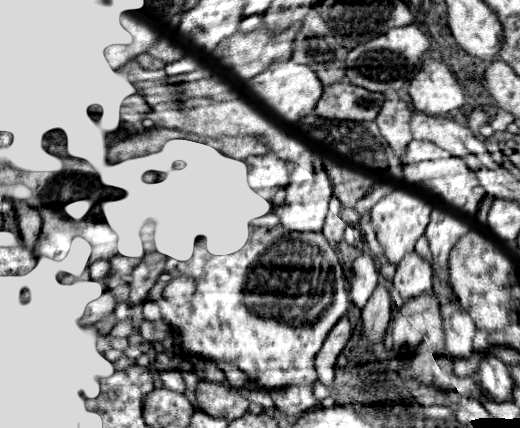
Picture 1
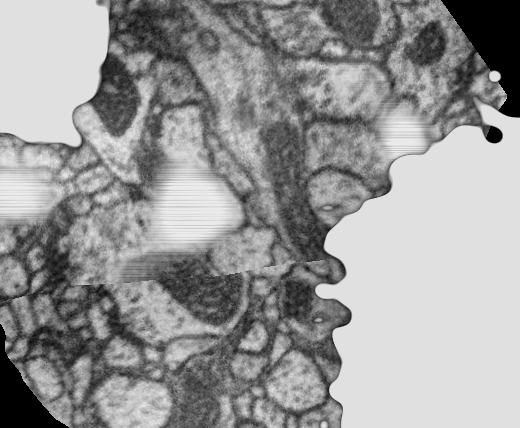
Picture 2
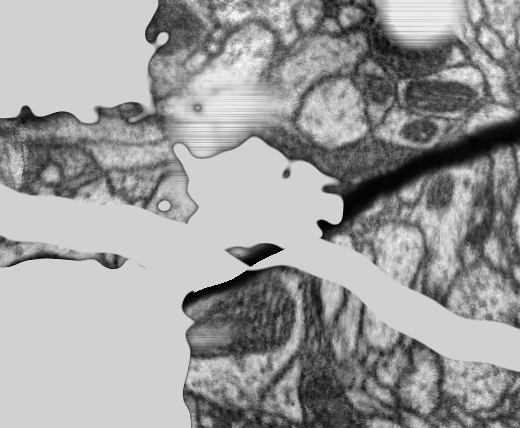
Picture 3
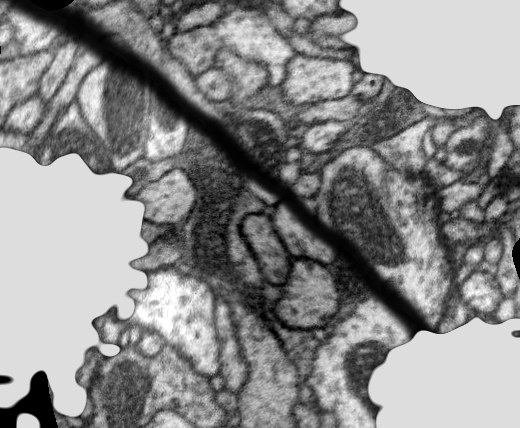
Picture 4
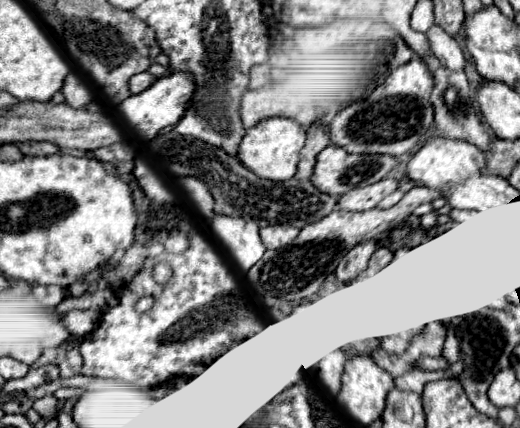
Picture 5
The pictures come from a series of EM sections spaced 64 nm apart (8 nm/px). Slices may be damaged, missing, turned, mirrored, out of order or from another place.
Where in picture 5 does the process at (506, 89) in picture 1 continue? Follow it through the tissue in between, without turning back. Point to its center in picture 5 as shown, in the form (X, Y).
(519, 178)

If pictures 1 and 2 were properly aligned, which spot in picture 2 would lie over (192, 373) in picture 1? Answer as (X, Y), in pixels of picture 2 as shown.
(50, 276)

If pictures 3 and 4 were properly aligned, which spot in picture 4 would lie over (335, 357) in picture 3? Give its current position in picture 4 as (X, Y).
(363, 111)

